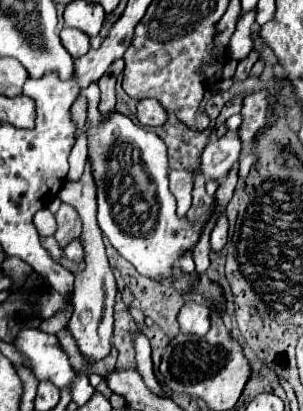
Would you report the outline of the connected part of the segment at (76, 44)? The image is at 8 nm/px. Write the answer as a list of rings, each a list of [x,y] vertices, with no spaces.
[[[61,29],[61,43],[71,53],[73,59],[85,55],[89,51],[89,35],[83,35],[79,29]]]

